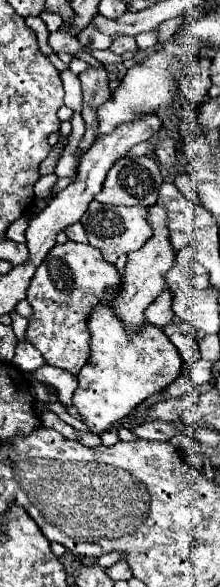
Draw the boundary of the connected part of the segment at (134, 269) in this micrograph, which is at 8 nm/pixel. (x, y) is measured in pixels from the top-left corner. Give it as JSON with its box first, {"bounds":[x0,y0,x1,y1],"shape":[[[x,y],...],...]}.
{"bounds":[114,204,174,332],"shape":[[[154,204],[148,208],[148,222],[154,230],[152,238],[136,252],[128,254],[128,264],[124,268],[124,290],[120,292],[120,296],[114,300],[114,314],[128,326],[128,330],[138,332],[144,324],[144,310],[150,302],[154,302],[154,298],[158,298],[158,294],[164,290],[164,274],[172,268],[174,264],[174,248],[170,246],[168,240],[168,230],[166,230],[166,216],[168,210]]]}

